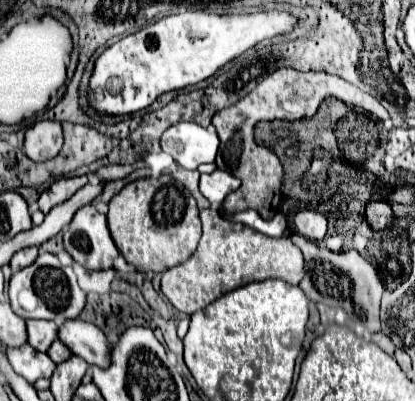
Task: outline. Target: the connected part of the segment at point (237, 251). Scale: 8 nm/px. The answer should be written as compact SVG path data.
M203 209L203 237L197 251L181 265L171 267L161 277L161 291L181 313L193 315L205 309L211 301L219 299L227 291L243 287L259 279L283 279L297 285L305 275L303 257L297 245L289 237L267 237L243 223L229 221L219 215L217 209Z

